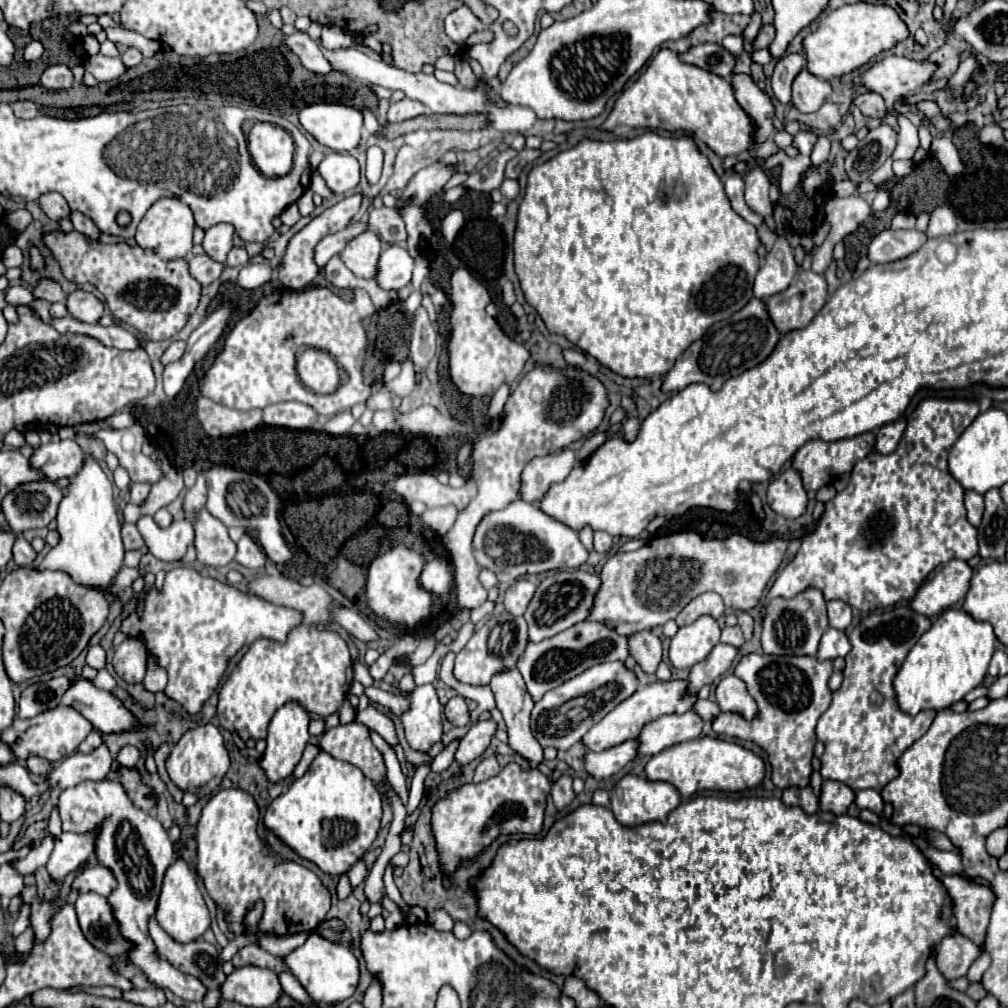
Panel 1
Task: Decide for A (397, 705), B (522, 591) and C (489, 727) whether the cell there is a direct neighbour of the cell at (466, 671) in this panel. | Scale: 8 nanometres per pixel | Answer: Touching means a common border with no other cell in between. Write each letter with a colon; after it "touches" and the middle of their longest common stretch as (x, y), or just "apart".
A: apart
B: touches (512, 613)
C: apart

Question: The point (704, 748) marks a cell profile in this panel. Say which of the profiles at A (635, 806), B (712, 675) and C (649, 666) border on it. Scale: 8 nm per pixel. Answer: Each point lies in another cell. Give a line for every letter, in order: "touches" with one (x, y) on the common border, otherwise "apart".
A: touches (669, 783)
B: apart
C: apart

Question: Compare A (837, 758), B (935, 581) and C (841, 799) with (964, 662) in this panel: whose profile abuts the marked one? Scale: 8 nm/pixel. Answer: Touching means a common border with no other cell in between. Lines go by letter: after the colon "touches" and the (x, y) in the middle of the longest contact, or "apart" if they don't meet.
A: touches (897, 672)
B: touches (943, 611)
C: apart

